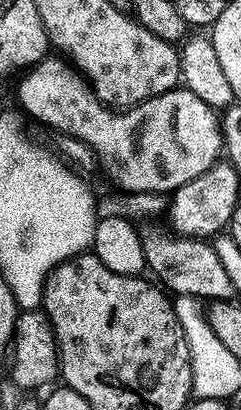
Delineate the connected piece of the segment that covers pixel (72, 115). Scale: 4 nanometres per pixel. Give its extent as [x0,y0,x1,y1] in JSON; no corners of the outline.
[18,55,223,195]

